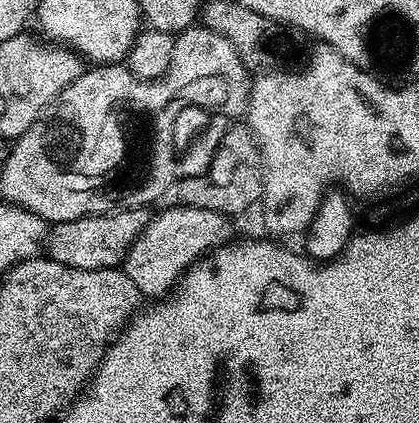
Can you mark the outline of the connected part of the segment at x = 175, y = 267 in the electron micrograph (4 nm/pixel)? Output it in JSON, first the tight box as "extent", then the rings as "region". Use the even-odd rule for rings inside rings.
{"extent":[123,207,230,297],"region":[[[176,207],[165,208],[158,216],[156,213],[125,255],[123,270],[127,278],[135,282],[142,297],[168,297],[176,289],[177,281],[196,260],[200,260],[213,249],[220,248],[230,239],[230,221],[225,213],[202,208]]]}

